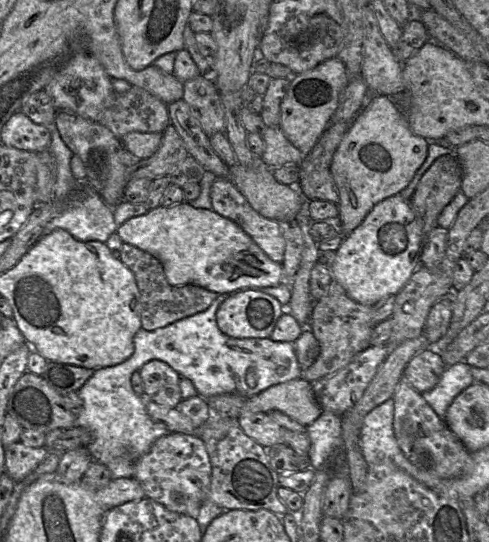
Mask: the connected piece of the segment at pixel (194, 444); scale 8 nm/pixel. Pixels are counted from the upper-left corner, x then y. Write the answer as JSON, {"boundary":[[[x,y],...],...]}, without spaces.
{"boundary":[[[169,433],[157,439],[149,452],[137,461],[133,478],[140,483],[145,498],[162,504],[169,511],[189,515],[196,519],[207,498],[211,471],[210,458],[200,437]]]}

